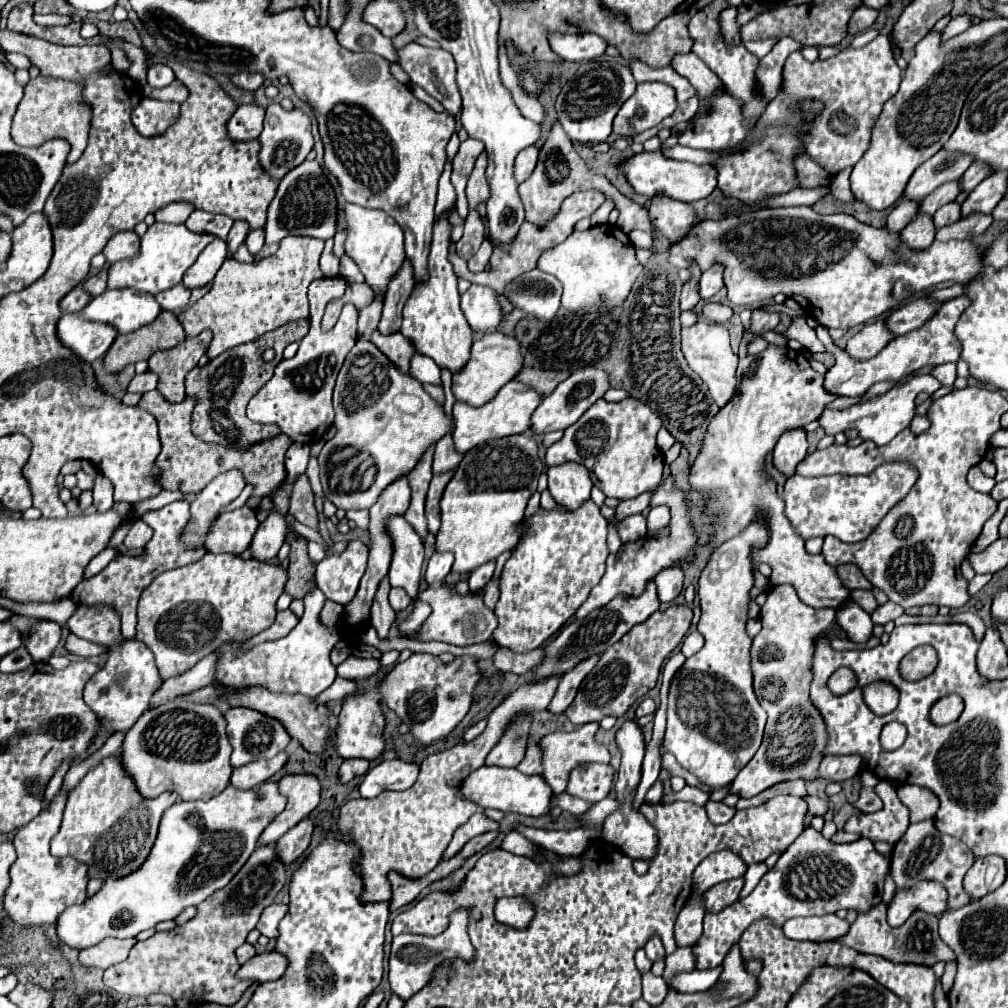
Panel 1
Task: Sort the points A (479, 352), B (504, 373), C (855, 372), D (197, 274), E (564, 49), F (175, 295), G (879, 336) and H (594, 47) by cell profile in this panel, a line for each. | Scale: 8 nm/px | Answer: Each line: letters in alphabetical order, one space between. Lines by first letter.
A B
C
D
E H
F
G

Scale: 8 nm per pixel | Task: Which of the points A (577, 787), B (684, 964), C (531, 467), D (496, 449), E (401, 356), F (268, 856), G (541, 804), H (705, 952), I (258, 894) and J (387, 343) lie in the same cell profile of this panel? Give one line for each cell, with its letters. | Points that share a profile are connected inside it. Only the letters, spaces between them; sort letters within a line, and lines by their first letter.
A
B
C D
E J
F I
G
H

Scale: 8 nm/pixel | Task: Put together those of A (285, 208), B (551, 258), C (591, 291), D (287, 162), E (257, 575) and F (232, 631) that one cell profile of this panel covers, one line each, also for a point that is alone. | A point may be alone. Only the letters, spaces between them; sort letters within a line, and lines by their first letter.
A
B C
D
E F

